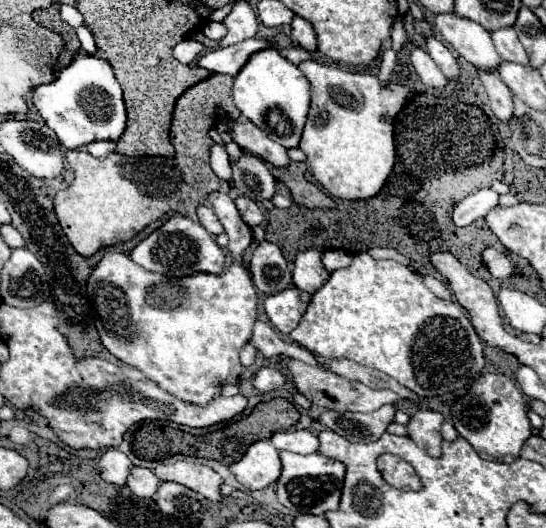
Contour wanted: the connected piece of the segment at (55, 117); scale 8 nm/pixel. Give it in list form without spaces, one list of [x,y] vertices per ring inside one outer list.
[[[80,52],[68,68],[74,68],[74,72],[64,70],[54,82],[42,84],[32,92],[32,102],[46,126],[56,132],[60,144],[68,150],[96,140],[118,140],[126,130],[126,108],[122,88],[116,82],[112,68],[102,58],[86,56],[84,52]]]

